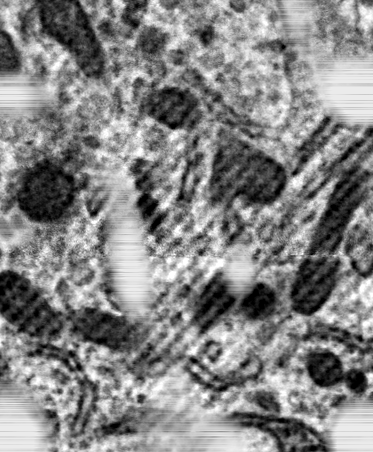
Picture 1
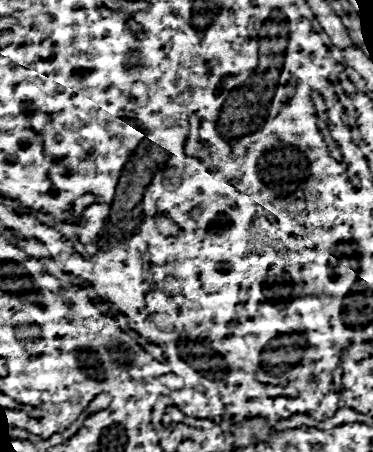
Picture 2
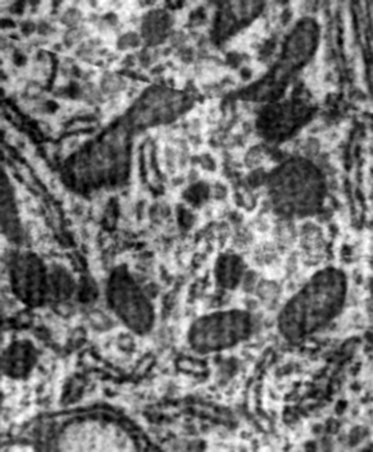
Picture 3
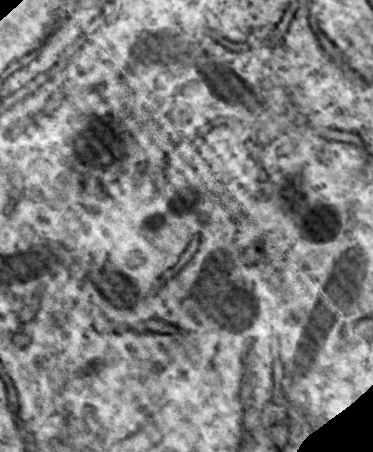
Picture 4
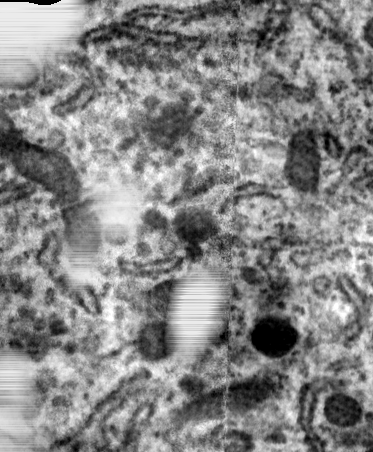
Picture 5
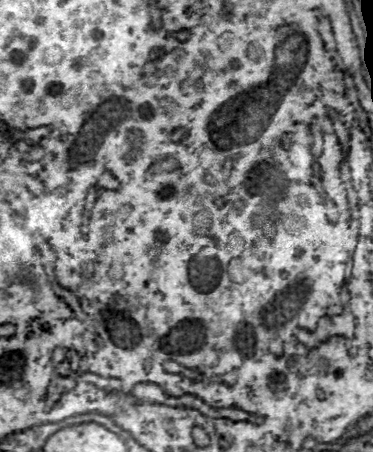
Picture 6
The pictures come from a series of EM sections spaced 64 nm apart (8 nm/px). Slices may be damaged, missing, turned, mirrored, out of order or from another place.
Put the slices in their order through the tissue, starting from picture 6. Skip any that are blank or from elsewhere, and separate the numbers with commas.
6, 2, 3, 1, 4, 5

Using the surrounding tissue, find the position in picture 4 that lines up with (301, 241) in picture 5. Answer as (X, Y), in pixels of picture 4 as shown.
(273, 135)

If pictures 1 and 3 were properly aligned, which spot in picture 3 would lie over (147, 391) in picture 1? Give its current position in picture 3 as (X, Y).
(193, 386)

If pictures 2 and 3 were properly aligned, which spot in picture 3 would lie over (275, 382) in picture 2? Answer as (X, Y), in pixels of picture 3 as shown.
(194, 359)

